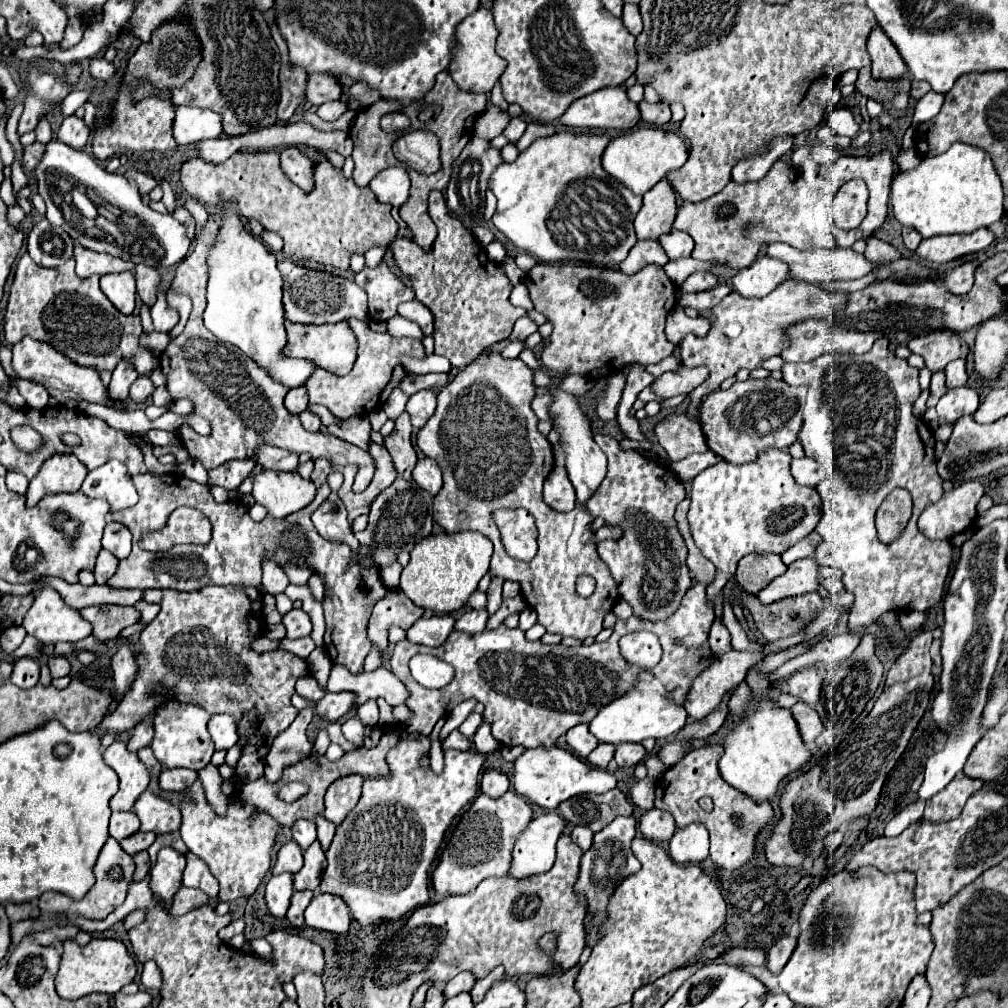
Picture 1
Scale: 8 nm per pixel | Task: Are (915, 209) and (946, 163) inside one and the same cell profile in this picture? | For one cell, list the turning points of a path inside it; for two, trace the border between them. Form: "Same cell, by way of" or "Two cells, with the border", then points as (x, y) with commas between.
Same cell, by way of (935, 188)

